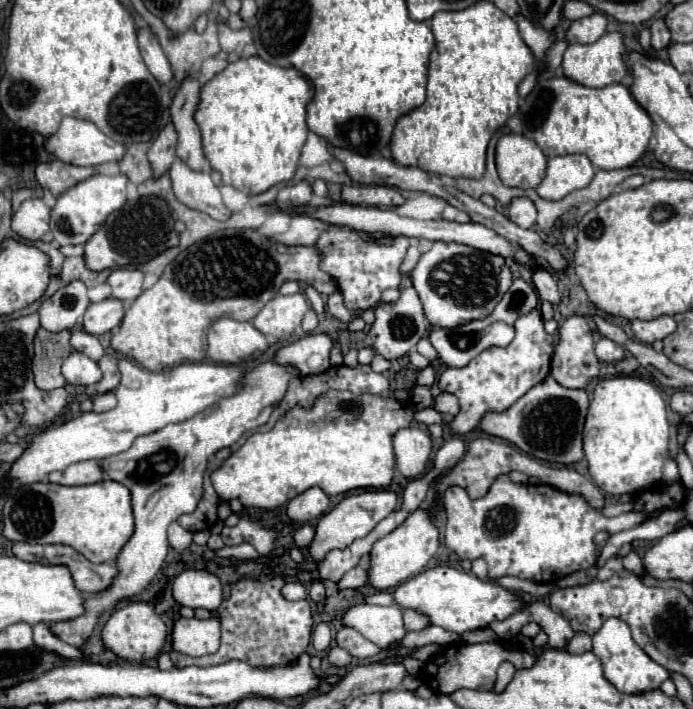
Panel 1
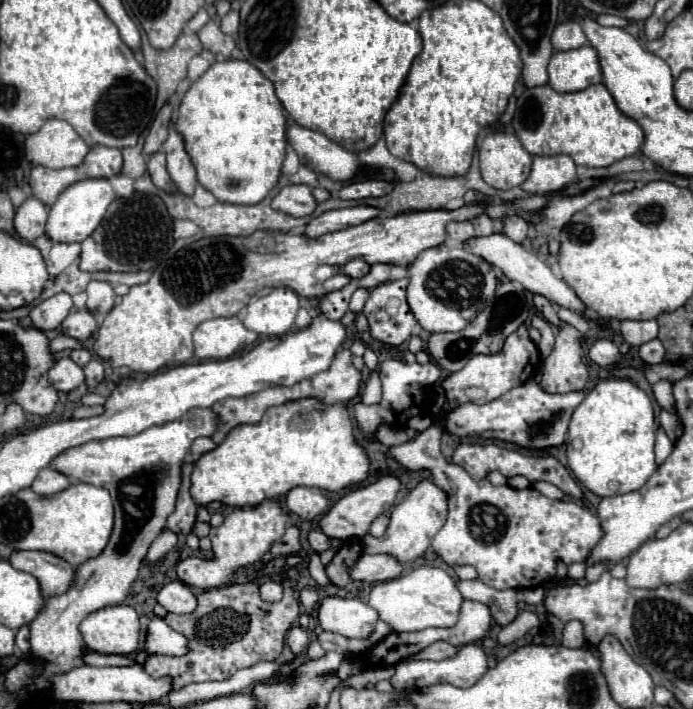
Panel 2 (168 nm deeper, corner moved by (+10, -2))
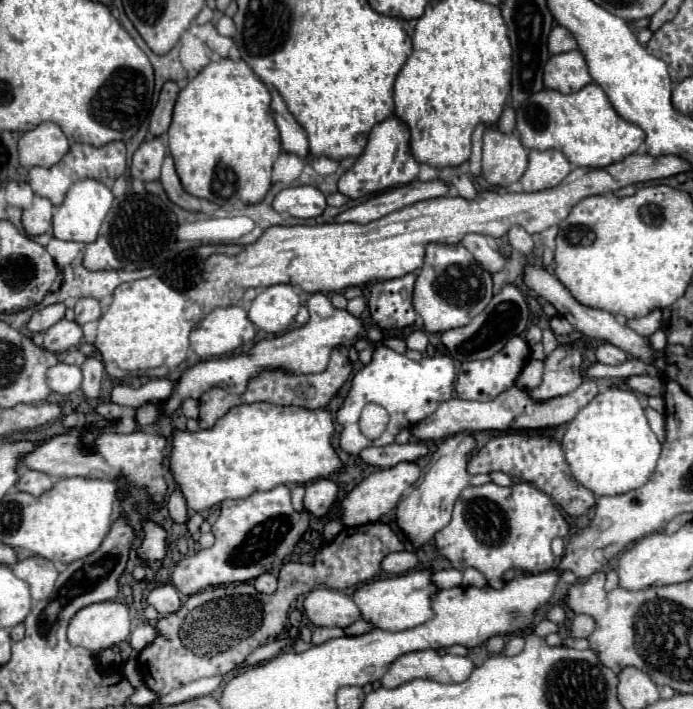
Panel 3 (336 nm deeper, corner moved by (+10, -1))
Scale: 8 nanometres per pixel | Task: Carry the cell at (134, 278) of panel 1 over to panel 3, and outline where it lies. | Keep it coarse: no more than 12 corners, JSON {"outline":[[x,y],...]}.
{"outline":[[78,299],[74,311],[80,325],[98,321],[102,305],[98,299]]}

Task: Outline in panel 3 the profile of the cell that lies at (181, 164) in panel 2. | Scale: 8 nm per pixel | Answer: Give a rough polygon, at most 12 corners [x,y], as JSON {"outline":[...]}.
{"outline":[[170,153],[160,177],[168,199],[182,209],[200,211],[200,199],[190,195],[176,173]]}

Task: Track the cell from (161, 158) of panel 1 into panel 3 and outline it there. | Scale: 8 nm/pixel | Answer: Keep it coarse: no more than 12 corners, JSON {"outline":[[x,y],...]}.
{"outline":[[168,81],[152,111],[150,135],[164,135],[172,123],[178,85]]}

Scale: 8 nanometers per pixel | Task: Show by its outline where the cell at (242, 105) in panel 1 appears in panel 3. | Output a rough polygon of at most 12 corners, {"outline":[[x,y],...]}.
{"outline":[[242,59],[208,63],[168,129],[190,195],[260,203],[282,151]]}

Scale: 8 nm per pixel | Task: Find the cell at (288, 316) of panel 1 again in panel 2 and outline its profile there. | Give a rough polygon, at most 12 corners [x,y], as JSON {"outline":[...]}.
{"outline":[[274,288],[248,304],[244,324],[262,336],[292,328],[300,300]]}

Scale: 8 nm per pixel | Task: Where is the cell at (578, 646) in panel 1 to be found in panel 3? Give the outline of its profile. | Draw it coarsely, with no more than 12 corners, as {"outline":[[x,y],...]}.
{"outline":[[576,615],[570,635],[580,639],[594,631],[594,619]]}

